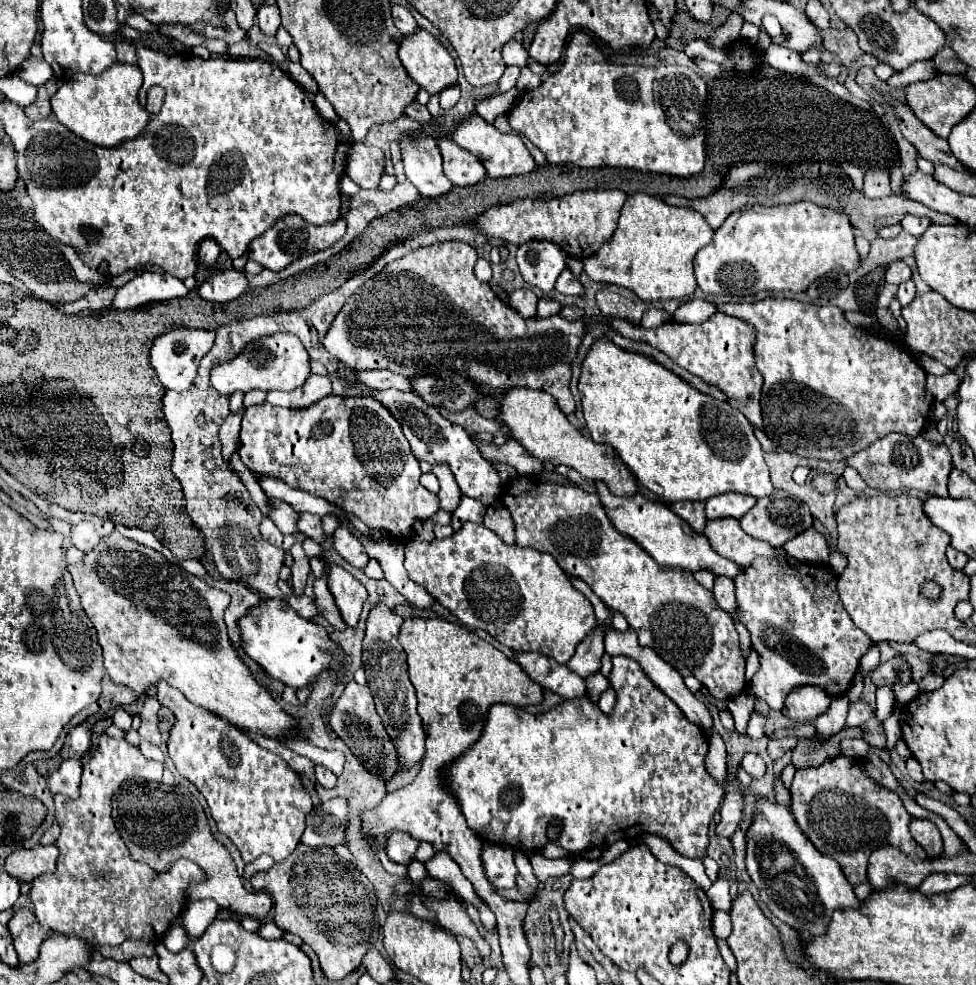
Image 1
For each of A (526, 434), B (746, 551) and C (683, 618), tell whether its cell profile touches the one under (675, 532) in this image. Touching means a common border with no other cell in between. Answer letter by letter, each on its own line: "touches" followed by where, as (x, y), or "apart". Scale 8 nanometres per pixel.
A: touches (612, 491)
B: touches (719, 553)
C: touches (635, 541)

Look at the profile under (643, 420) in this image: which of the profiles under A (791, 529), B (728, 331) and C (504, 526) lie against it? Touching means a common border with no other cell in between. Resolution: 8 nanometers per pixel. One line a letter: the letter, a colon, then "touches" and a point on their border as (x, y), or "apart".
A: touches (766, 495)
B: touches (739, 411)
C: apart

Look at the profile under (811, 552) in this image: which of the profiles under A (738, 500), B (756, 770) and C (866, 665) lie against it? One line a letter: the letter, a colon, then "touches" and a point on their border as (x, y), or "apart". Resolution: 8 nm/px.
A: apart
B: apart
C: apart

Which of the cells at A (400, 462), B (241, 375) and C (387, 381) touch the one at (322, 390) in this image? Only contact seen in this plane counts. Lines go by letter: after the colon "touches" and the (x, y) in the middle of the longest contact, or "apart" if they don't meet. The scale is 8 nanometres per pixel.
A: touches (300, 407)
B: touches (290, 391)
C: apart

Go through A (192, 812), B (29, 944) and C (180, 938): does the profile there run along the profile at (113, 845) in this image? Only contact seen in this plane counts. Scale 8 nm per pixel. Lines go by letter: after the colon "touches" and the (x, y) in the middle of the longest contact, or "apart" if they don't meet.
A: touches (143, 862)
B: touches (39, 921)
C: touches (165, 933)

